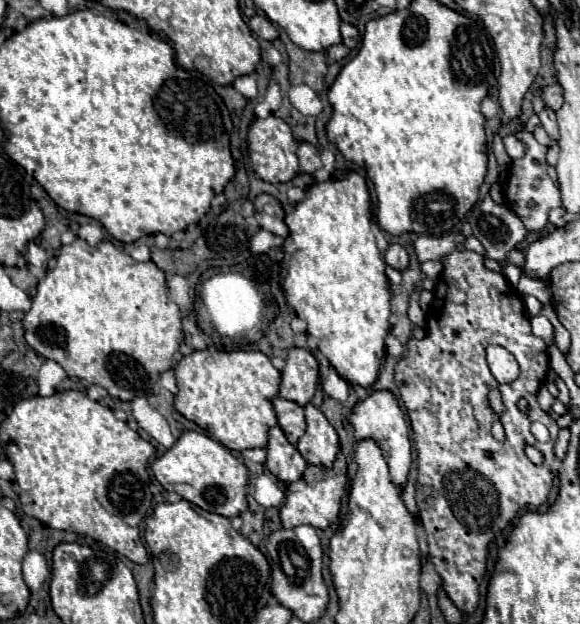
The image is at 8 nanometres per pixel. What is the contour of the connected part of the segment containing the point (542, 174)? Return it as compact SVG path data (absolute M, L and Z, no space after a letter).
M518 130L516 136L526 144L526 154L520 160L512 162L510 168L510 180L506 188L506 202L508 206L518 214L518 218L524 222L528 232L540 232L548 224L548 212L550 208L558 208L562 204L562 198L558 194L558 188L552 184L552 180L546 174L546 148L540 146L532 134Z

